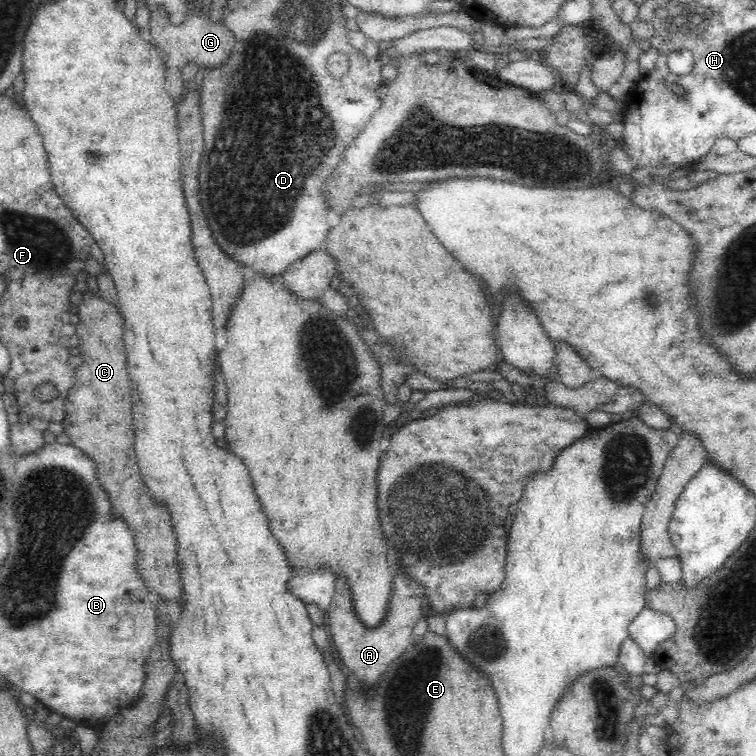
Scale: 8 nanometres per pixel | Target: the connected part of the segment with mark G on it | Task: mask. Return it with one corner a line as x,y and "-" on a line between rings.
164,9
151,11
149,22
150,42
156,47
156,50
166,54
166,58
164,58
164,68
166,70
173,68
181,72
188,63
195,62
198,68
211,71
225,63
225,60
233,53
236,38
221,20
217,22
208,20
210,20
208,11
198,13
194,9
189,9
185,21
178,26
174,26
168,21
168,15
166,15

